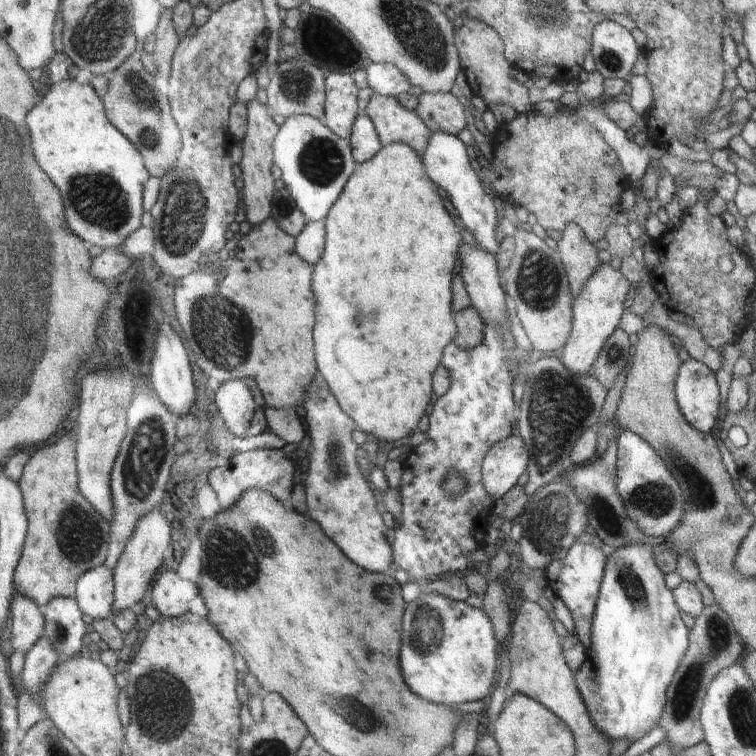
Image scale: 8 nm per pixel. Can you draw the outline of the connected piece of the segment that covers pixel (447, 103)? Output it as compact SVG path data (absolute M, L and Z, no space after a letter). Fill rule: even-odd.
M422 93L418 99L416 112L432 129L433 133L443 132L451 135L460 134L467 126L464 108L452 93Z

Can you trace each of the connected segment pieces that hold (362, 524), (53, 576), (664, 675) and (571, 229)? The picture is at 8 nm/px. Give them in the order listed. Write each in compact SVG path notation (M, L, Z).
M316 380L314 386L308 390L306 400L303 402L306 409L305 419L307 421L306 430L311 438L309 452L309 464L306 470L305 479L306 500L308 500L308 514L310 518L316 518L320 526L324 526L324 532L328 538L332 538L352 562L360 562L366 570L376 570L376 572L386 572L397 567L395 562L395 552L392 546L392 538L388 538L388 522L384 522L385 509L382 506L382 498L377 487L370 482L366 482L364 474L358 470L356 462L356 442L352 440L352 430L354 422L340 410L336 398L332 396L330 388L326 386L324 380Z
M75 429L58 441L50 442L46 446L42 445L40 449L36 450L19 482L23 488L32 530L28 536L23 560L20 561L19 568L15 572L15 588L18 594L35 598L42 608L54 601L55 598L77 598L80 577L88 570L103 565L108 558L112 526L92 506L92 502L82 494L80 482L78 442Z
M648 544L622 546L619 550L606 550L606 575L595 607L594 628L587 659L580 665L575 677L579 693L586 704L596 728L613 739L638 740L658 726L667 704L667 690L677 672L680 660L688 646L688 628L680 618L675 596L666 586L665 575L656 566L654 554Z
M572 222L561 233L558 242L558 255L563 266L567 268L568 279L571 280L571 292L580 295L582 288L600 270L600 262L596 256L596 248L583 232L583 228Z

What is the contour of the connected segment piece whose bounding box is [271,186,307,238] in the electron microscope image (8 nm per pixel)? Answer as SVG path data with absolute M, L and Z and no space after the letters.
M285 187L274 190L271 198L271 217L279 226L294 238L302 232L307 223L305 216L298 210L296 202Z

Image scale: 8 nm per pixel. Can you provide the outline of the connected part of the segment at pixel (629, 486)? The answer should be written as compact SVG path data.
M619 429L615 441L617 444L617 494L622 496L623 503L626 504L627 515L638 526L638 530L642 530L647 536L666 538L682 521L682 496L680 496L679 484L676 483L674 476L668 471L655 448L642 436L635 434L634 431Z

